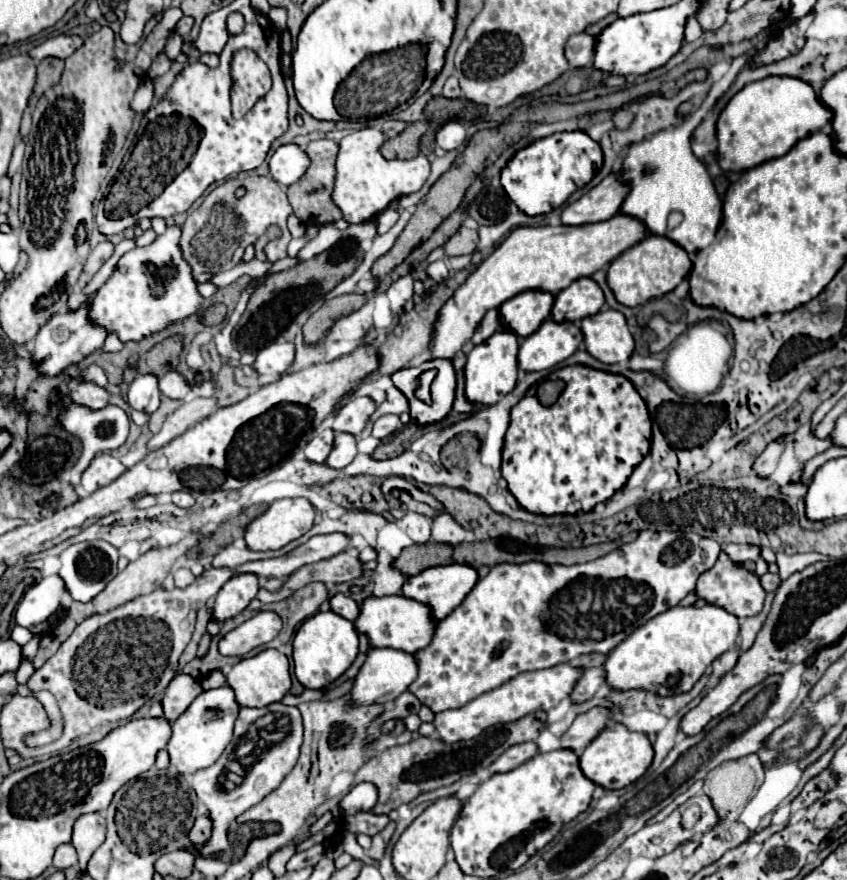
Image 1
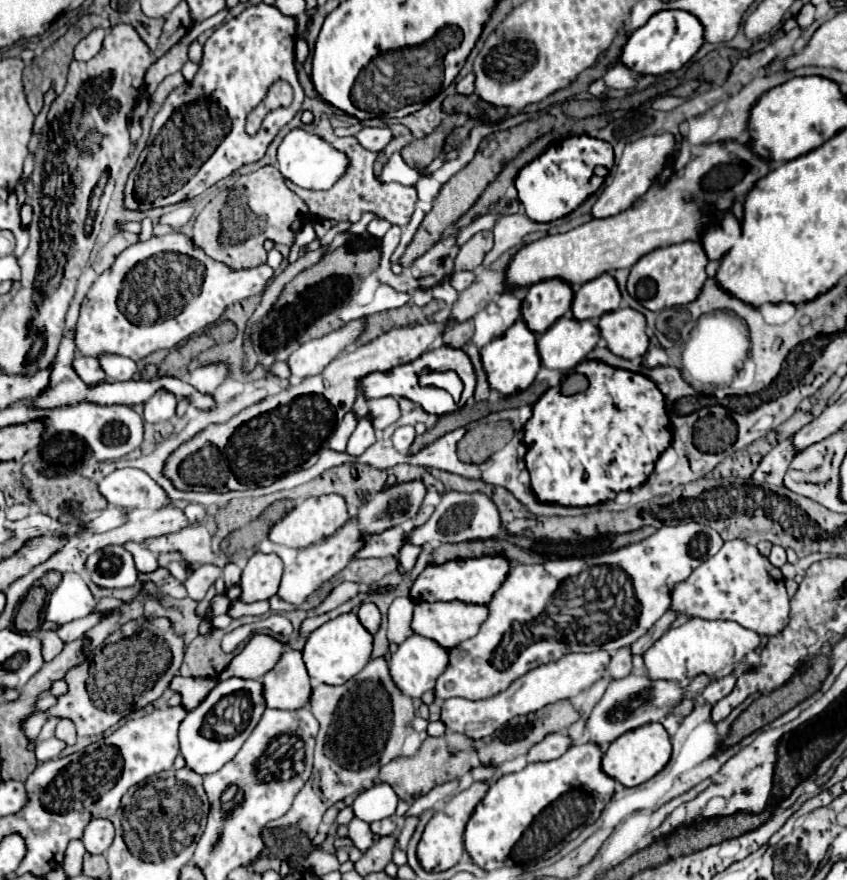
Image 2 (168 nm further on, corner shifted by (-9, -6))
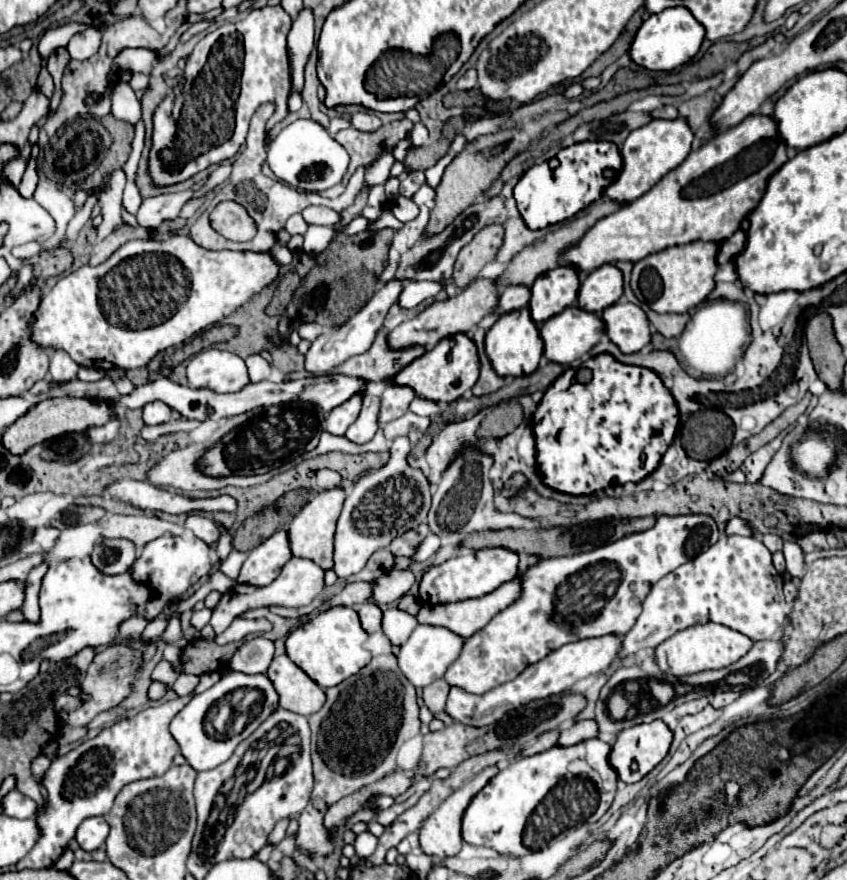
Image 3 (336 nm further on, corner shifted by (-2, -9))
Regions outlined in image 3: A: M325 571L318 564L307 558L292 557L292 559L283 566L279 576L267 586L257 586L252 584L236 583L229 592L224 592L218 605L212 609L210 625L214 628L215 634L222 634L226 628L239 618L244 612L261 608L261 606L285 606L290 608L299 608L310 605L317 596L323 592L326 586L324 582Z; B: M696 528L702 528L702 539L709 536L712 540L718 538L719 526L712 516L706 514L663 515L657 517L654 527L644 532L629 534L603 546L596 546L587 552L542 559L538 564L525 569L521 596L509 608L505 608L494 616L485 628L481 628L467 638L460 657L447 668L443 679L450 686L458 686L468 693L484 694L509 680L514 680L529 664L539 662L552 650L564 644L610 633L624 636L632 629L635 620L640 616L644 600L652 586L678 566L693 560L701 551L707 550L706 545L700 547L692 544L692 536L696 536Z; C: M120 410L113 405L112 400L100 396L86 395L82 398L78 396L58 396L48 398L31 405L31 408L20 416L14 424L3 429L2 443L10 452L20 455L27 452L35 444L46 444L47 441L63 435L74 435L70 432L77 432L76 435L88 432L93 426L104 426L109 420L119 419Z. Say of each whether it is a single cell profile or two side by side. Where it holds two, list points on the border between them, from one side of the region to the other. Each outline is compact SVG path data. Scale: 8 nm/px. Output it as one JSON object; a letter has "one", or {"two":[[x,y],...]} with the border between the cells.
{"A":"one","B":"one","C":"one"}

